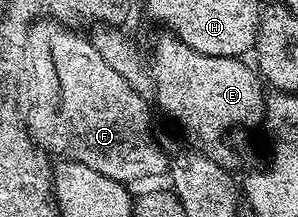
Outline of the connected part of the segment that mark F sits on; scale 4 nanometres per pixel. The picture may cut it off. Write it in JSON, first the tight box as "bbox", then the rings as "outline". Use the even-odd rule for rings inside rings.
{"bbox":[26,18,169,182],"outline":[[[38,18],[33,21],[28,34],[28,42],[26,46],[26,56],[33,56],[33,118],[28,119],[27,127],[29,135],[37,143],[37,147],[42,152],[53,158],[61,160],[74,160],[83,166],[91,166],[91,170],[99,170],[99,174],[103,174],[112,180],[122,182],[130,182],[129,180],[145,180],[148,176],[166,175],[169,166],[169,156],[167,152],[157,145],[157,140],[153,137],[153,116],[149,113],[149,104],[144,99],[142,93],[136,92],[127,81],[122,78],[111,65],[103,59],[103,54],[99,54],[99,50],[95,50],[92,39],[88,35],[80,36],[82,33],[77,30],[70,30],[64,24],[58,24],[52,18]]]}

